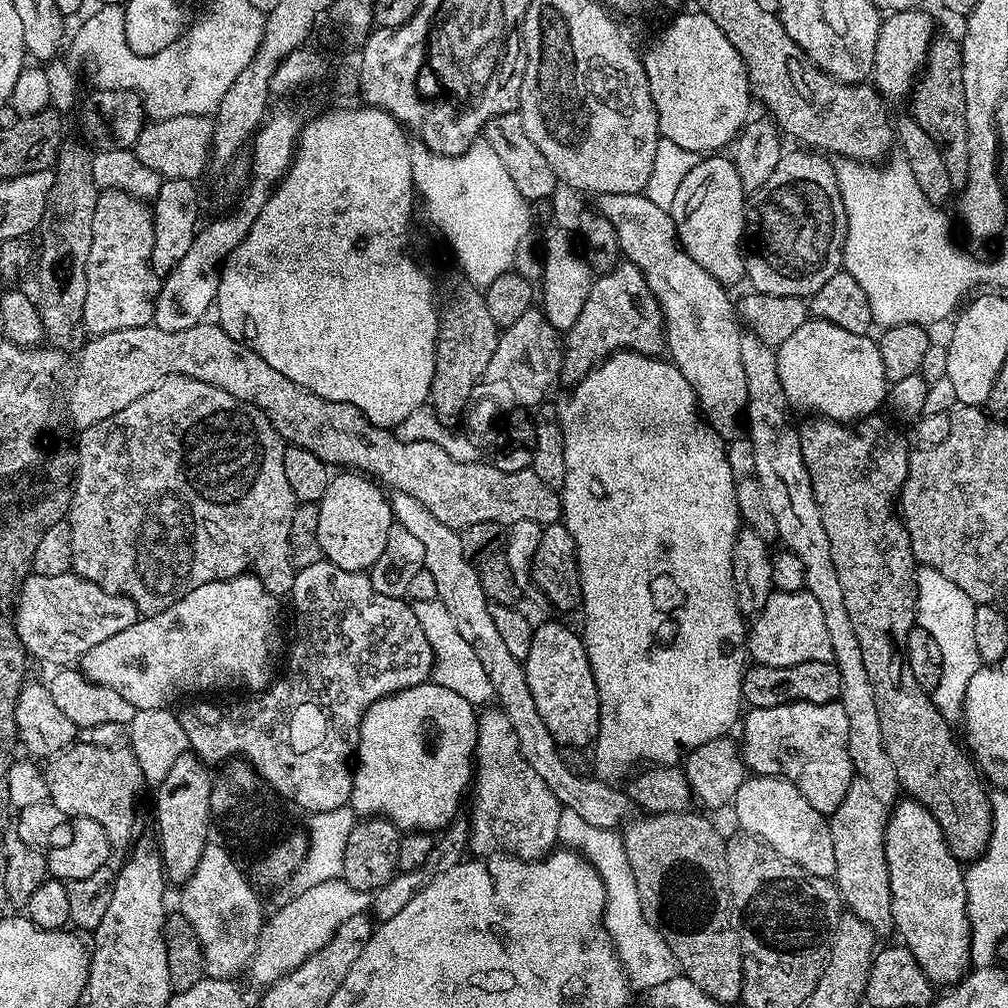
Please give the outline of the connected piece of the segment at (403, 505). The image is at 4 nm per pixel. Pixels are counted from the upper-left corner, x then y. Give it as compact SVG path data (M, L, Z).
M392 492L390 496L392 514L395 523L401 524L418 542L422 542L422 550L426 550L423 571L434 577L434 586L438 586L436 600L444 603L448 616L452 619L455 635L462 637L466 646L478 654L478 662L482 662L482 670L486 670L486 678L490 678L490 686L494 693L495 703L501 712L510 718L510 726L514 726L514 734L518 738L518 746L522 758L534 766L535 772L542 777L542 782L550 786L554 798L558 798L561 808L574 810L590 826L602 826L613 830L619 829L633 815L634 805L623 787L615 788L615 783L603 778L570 774L560 757L560 748L556 739L546 730L542 722L542 714L538 714L538 705L530 695L530 686L526 686L524 665L502 642L502 637L490 619L489 600L482 590L482 582L478 582L477 565L462 554L460 533L455 528L446 526L418 502L418 498L410 498L410 494Z

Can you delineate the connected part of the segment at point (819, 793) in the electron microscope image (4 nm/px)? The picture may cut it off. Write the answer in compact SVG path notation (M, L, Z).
M794 702L769 708L748 708L743 717L744 741L739 741L740 755L744 757L744 767L749 773L757 776L783 776L818 810L823 816L831 817L838 806L842 806L842 798L846 798L846 790L850 790L854 773L850 754L848 753L848 735L850 725L846 722L846 710L842 710L839 702L815 704L814 702Z

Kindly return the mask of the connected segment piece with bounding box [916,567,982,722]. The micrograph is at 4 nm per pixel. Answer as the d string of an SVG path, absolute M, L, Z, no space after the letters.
M921 567L916 573L916 623L921 628L930 630L931 636L938 641L942 650L942 678L938 678L938 686L930 693L934 706L950 722L961 719L962 705L966 698L966 686L976 672L981 671L982 661L978 654L978 646L974 646L974 601L968 597L966 590L960 590L946 578L946 574L938 574L938 570Z

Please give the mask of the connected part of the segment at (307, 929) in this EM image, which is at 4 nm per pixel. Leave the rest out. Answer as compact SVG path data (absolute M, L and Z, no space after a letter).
M339 879L318 882L318 886L296 892L293 897L264 921L252 962L246 969L248 984L252 988L269 988L275 980L281 980L287 972L292 972L302 961L313 956L328 944L346 918L354 918L354 914L365 914L371 909L373 893L351 889L347 882Z

